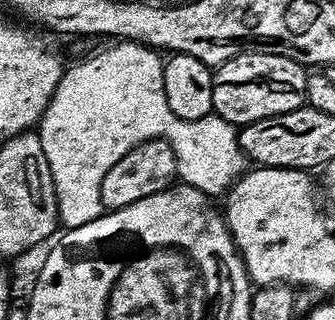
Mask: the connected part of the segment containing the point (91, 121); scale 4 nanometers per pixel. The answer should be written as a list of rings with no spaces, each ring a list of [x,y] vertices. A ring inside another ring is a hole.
[[[115,42],[112,45],[112,48],[72,68],[70,65],[64,71],[37,125],[41,150],[45,150],[49,170],[53,174],[59,223],[64,229],[85,226],[85,222],[93,222],[103,215],[105,209],[101,202],[101,182],[105,174],[109,174],[114,164],[121,162],[121,158],[125,158],[133,146],[146,140],[166,138],[169,146],[173,146],[173,154],[177,154],[178,179],[212,198],[222,197],[245,171],[245,157],[239,145],[236,125],[214,114],[196,120],[182,120],[173,114],[173,110],[169,110],[169,102],[165,102],[163,60],[158,51],[134,42]]]

